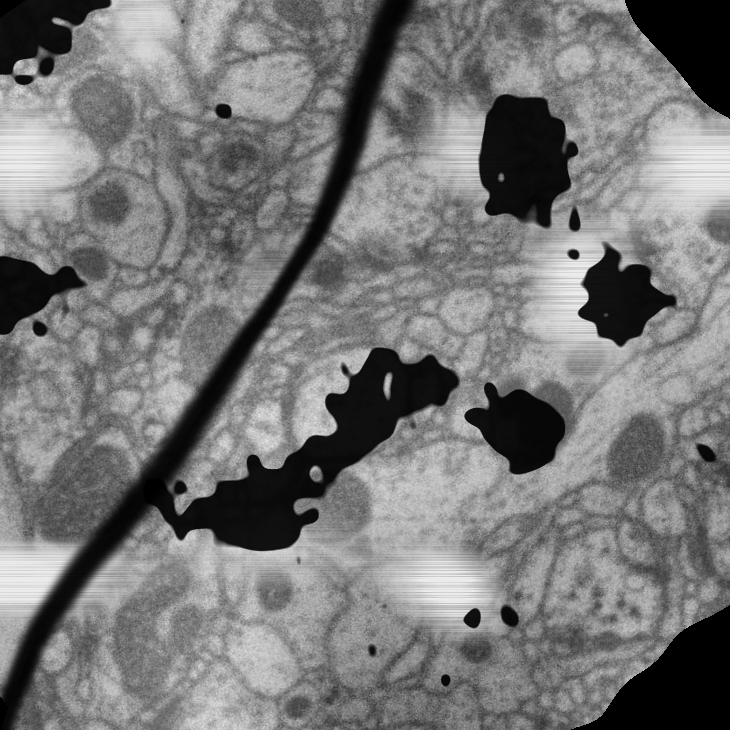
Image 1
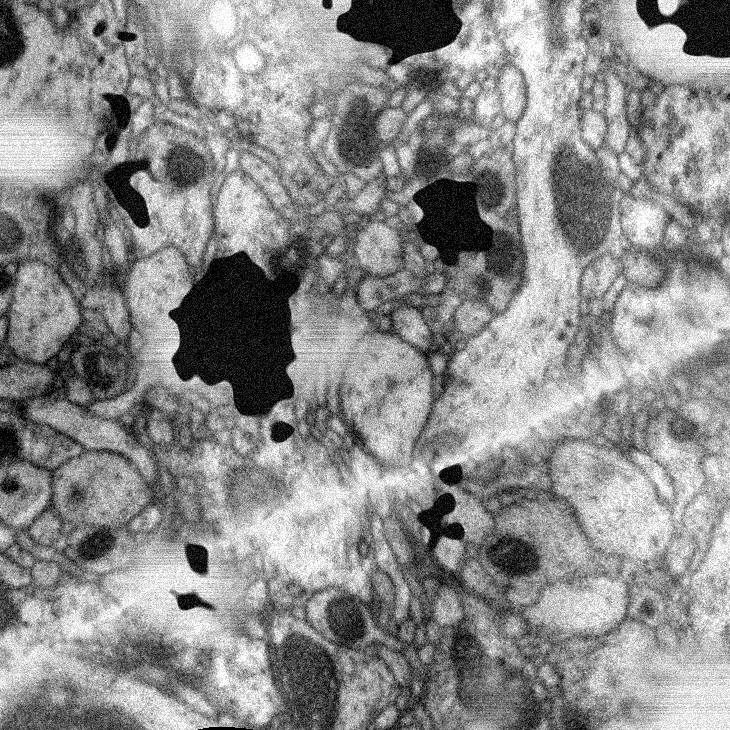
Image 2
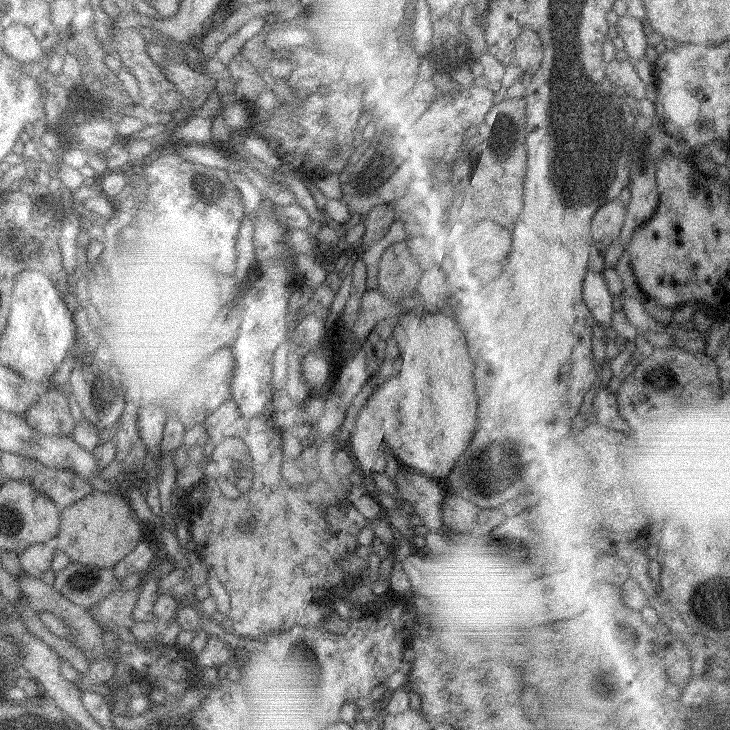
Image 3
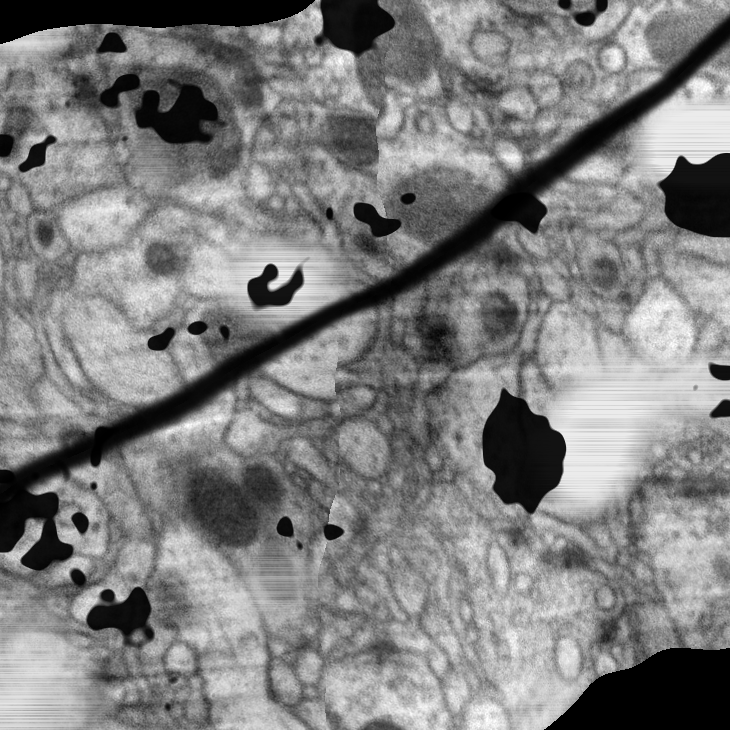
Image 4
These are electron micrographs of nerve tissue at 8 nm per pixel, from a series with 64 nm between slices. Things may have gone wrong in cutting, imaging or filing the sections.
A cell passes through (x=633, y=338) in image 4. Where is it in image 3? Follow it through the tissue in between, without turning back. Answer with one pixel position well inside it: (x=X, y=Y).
(x=40, y=328)

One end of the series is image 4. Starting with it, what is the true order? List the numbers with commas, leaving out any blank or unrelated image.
4, 1, 2, 3

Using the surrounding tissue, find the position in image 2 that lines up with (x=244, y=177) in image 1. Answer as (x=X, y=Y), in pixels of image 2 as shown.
(x=121, y=374)

